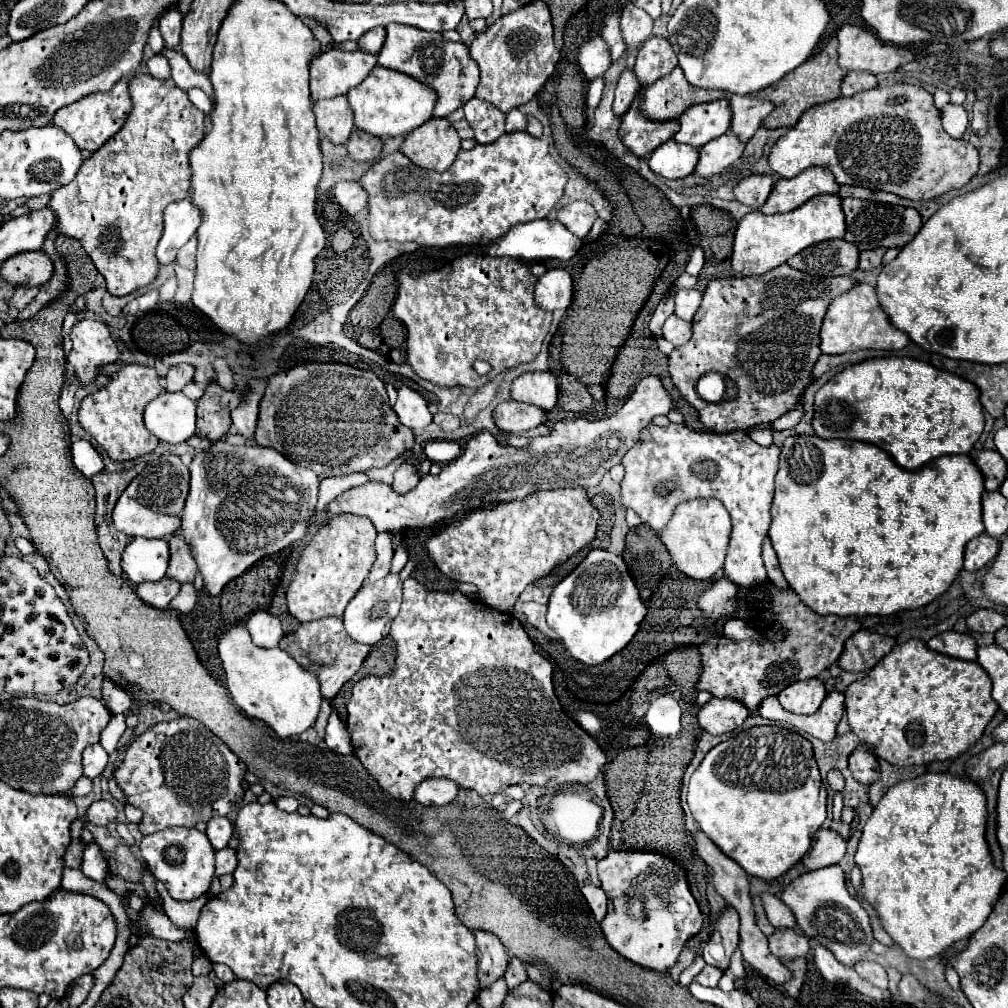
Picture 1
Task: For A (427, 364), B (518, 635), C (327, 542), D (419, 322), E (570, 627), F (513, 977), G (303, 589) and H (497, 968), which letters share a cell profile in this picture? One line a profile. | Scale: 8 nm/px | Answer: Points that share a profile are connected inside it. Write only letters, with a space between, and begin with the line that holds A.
A D
B
C G
E
F
H

